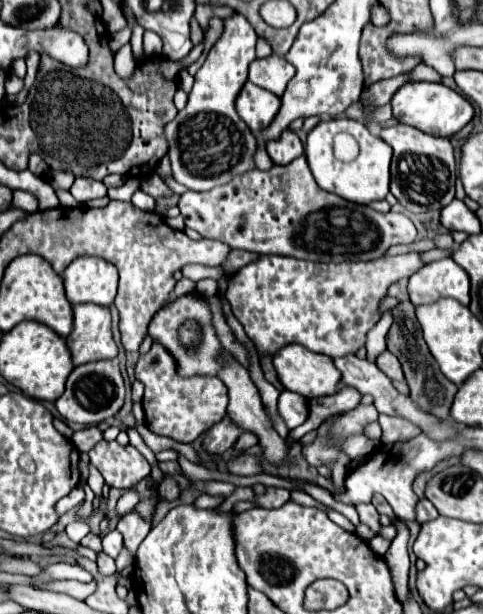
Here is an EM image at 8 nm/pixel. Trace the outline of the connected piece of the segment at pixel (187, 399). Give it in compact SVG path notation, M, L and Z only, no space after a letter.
M152 343L152 349L146 355L140 355L134 365L134 375L144 383L144 417L146 427L156 433L170 437L178 443L194 443L202 433L212 425L220 423L226 417L228 389L218 377L198 375L198 377L180 377L176 369L176 359L166 351L164 345Z

